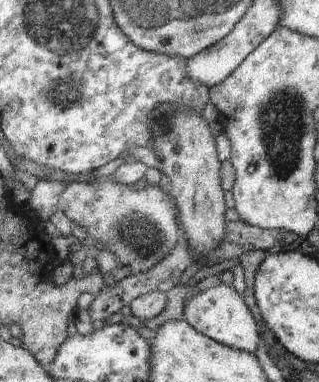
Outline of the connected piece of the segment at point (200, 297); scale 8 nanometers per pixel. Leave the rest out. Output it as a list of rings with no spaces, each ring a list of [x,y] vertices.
[[[220,284],[200,291],[185,300],[183,309],[184,321],[187,321],[198,333],[247,354],[254,355],[257,351],[260,342],[257,323],[244,303],[244,299],[233,286]]]

